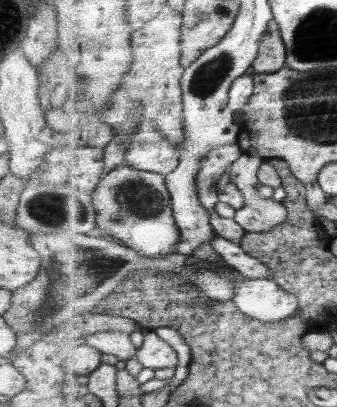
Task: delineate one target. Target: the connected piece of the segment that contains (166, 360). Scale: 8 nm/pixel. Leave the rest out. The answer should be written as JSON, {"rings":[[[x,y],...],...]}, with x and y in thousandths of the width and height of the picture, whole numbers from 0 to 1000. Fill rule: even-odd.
{"rings":[[[430,808],[430,845],[409,857],[412,889],[427,902],[463,907],[507,904],[531,894],[525,860],[466,821],[460,811]]]}

